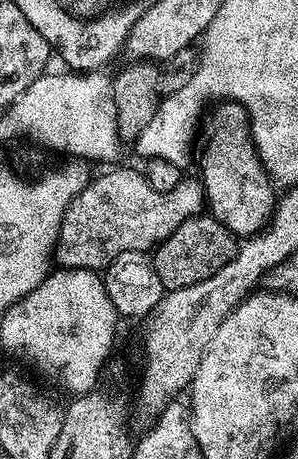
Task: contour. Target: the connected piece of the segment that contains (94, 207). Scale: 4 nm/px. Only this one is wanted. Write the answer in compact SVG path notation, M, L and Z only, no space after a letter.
M114 169L111 173L102 173L98 178L88 180L79 188L77 197L66 208L58 241L54 244L53 260L64 269L92 269L105 270L106 266L116 259L124 251L140 251L146 253L153 250L161 241L168 239L180 223L199 216L203 212L206 203L206 193L202 189L201 180L183 179L172 191L152 191L148 187L145 176L134 169Z

